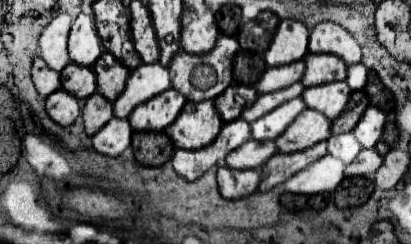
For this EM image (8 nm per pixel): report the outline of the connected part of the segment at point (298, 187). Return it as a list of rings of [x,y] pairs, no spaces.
[[[327,154],[319,162],[307,166],[307,170],[301,170],[299,174],[291,176],[285,182],[285,190],[293,194],[319,194],[335,190],[337,184],[343,180],[345,162]]]

